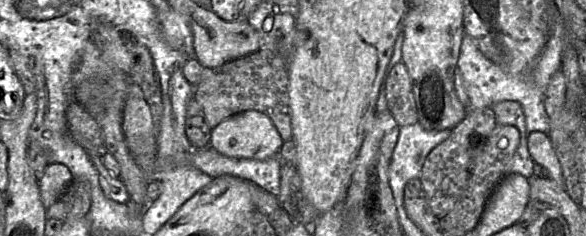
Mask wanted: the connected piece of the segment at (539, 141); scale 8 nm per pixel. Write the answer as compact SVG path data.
M533 131L527 135L527 147L535 163L544 168L546 176L564 187L564 178L551 139L547 133Z

